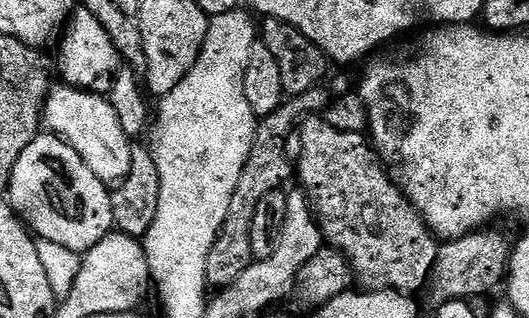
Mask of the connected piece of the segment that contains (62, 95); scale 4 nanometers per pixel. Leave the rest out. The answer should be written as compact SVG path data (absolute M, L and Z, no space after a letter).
M69 86L51 87L46 98L44 124L53 135L66 141L72 150L76 150L76 154L80 154L96 178L104 182L121 182L129 174L132 140L124 134L120 121L116 119L116 110L112 110L105 95Z

